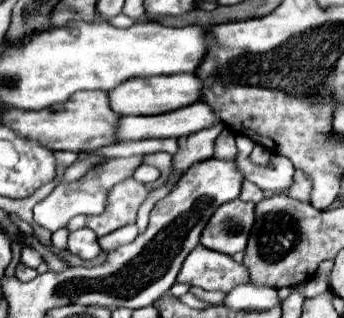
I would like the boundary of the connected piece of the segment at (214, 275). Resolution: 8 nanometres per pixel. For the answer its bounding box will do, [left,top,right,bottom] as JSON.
[177,244,249,292]

